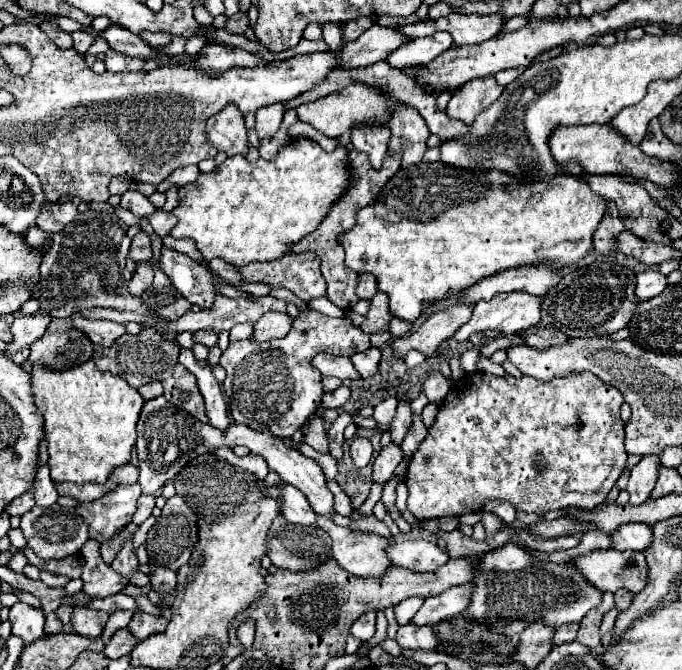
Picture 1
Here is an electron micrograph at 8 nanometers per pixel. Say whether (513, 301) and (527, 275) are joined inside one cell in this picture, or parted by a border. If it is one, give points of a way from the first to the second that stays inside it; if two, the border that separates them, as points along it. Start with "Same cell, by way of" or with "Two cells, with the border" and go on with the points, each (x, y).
Two cells, with the border (473, 307), (479, 301), (491, 300), (496, 294), (499, 293), (522, 291), (527, 292), (531, 295), (543, 297)

